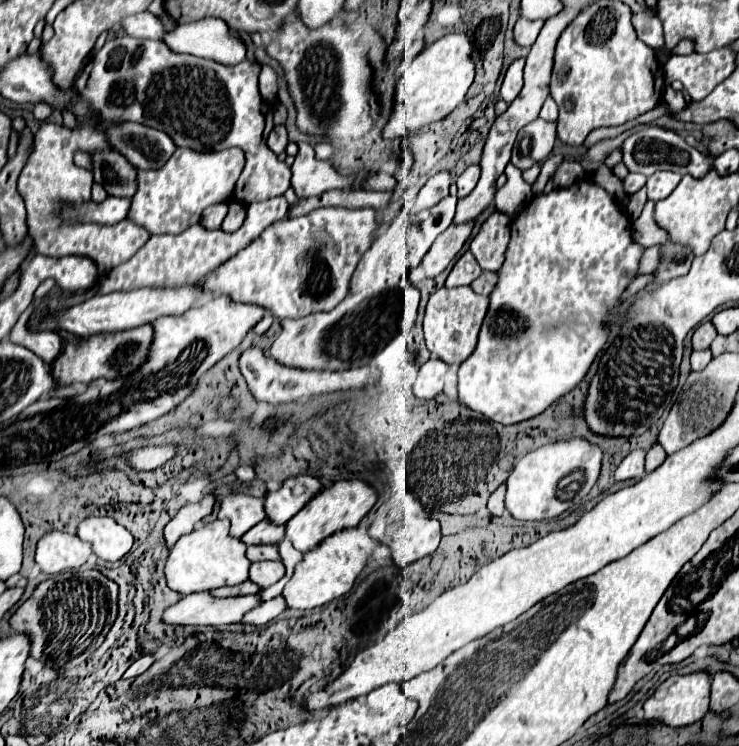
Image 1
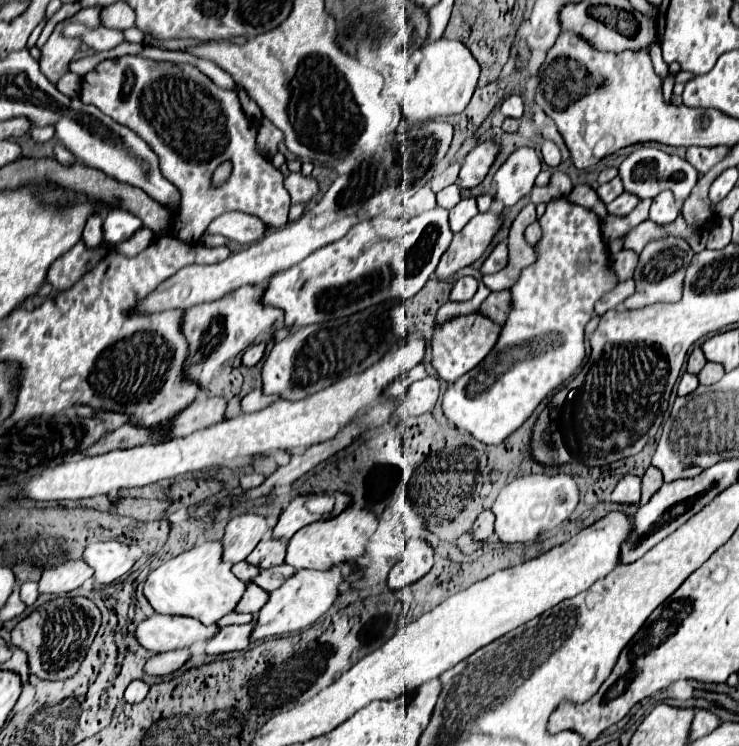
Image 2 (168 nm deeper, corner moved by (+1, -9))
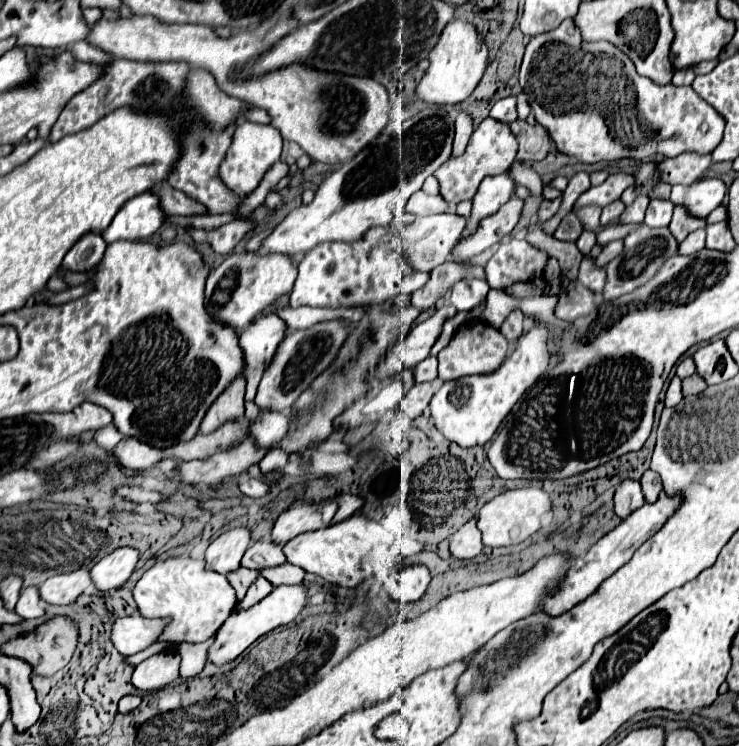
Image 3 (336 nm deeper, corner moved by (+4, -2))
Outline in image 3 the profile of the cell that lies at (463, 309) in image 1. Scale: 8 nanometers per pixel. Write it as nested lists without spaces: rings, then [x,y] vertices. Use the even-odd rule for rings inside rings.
[[[481,320],[467,322],[455,332],[449,346],[439,352],[439,378],[447,382],[447,380],[459,380],[471,374],[491,374],[495,368],[501,366],[507,354],[509,354],[509,342],[499,330],[495,330],[493,326]]]

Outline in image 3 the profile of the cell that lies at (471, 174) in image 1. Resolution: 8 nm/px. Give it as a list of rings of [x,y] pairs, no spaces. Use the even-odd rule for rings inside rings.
[[[451,212],[451,214],[435,214],[427,218],[417,218],[413,224],[403,226],[401,250],[407,250],[407,262],[415,266],[415,272],[431,272],[435,266],[447,262],[447,256],[453,250],[455,242],[459,240],[465,222],[467,220],[463,216],[457,216],[455,212]]]

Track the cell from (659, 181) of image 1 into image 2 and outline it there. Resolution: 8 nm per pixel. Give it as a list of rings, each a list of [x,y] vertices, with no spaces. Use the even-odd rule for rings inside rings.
[[[662,191],[662,193],[658,193],[658,197],[652,199],[650,219],[660,225],[666,225],[678,217],[678,211],[680,211],[680,207],[674,201],[674,195],[670,191]]]

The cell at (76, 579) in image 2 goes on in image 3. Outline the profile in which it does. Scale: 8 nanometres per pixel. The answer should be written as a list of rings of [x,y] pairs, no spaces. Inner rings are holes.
[[[79,568],[71,574],[57,574],[49,580],[45,580],[39,588],[41,598],[47,604],[55,606],[67,606],[75,604],[75,600],[91,586],[91,576],[87,568]]]

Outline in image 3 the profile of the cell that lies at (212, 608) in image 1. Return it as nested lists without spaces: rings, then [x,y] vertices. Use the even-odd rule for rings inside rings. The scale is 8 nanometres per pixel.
[[[141,614],[117,618],[111,626],[111,642],[123,656],[137,654],[139,650],[145,650],[155,642],[155,638],[163,630],[163,624],[163,620],[149,620]]]

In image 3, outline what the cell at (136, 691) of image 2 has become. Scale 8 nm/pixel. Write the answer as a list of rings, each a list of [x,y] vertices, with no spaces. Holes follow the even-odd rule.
[[[125,696],[125,698],[121,698],[117,712],[119,712],[119,714],[129,714],[129,712],[135,710],[139,704],[141,704],[141,698],[139,698],[139,696]]]

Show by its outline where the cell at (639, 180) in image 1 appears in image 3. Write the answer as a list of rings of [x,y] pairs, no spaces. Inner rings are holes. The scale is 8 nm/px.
[[[615,200],[609,206],[605,206],[603,214],[601,214],[601,228],[605,228],[605,226],[613,224],[615,220],[619,220],[619,216],[621,216],[623,210],[625,210],[625,204],[621,200]]]

